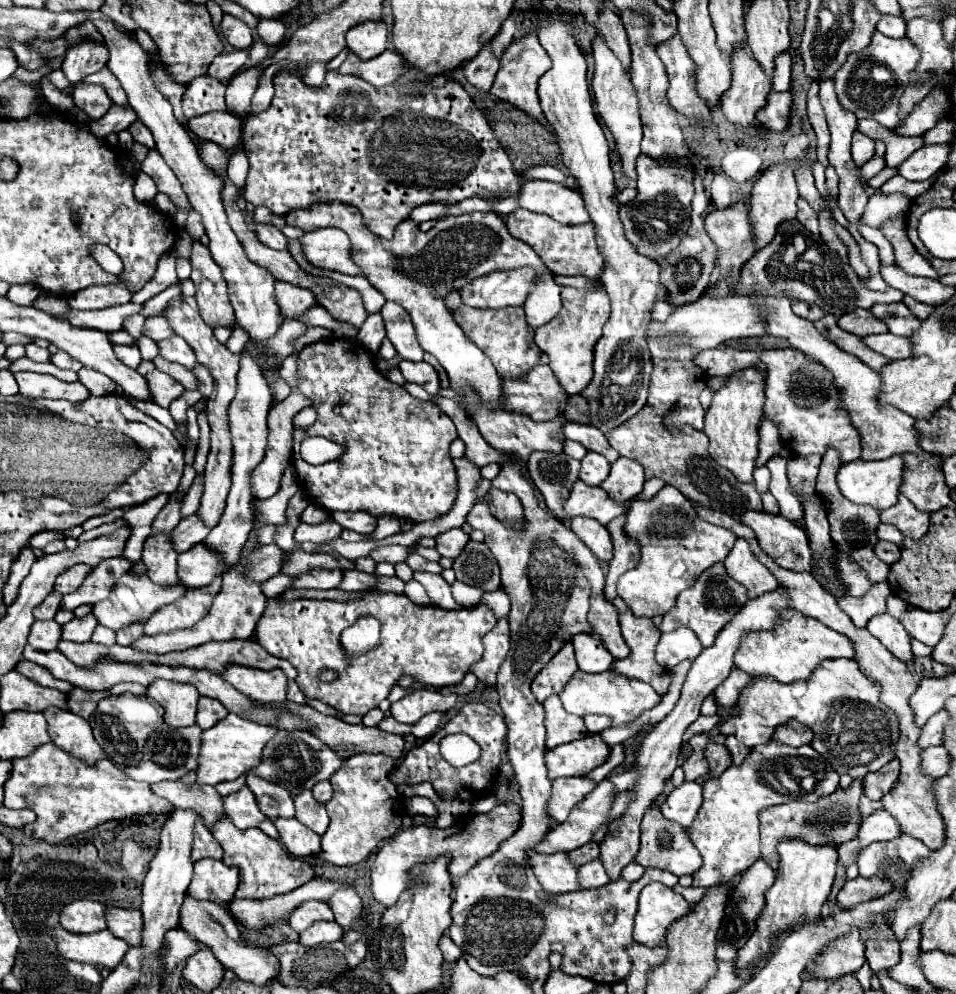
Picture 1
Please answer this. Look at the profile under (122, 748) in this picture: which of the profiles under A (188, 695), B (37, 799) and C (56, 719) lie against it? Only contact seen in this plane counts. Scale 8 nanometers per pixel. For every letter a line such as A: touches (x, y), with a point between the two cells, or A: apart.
A: touches (159, 705)
B: touches (113, 761)
C: touches (95, 738)

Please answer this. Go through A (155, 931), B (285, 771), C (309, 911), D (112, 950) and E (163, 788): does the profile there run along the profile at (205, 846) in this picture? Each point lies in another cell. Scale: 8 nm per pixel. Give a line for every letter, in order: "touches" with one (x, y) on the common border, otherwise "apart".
A: touches (192, 839)
B: apart
C: apart
D: apart
E: touches (205, 825)

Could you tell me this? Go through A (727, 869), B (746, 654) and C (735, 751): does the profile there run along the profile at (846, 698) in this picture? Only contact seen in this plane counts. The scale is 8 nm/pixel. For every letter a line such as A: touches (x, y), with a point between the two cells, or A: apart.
A: touches (825, 759)
B: touches (811, 674)
C: touches (739, 741)

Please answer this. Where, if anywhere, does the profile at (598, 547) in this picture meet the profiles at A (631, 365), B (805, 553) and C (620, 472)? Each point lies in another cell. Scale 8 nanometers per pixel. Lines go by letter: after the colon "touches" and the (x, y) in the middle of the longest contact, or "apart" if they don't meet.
A: apart
B: apart
C: apart

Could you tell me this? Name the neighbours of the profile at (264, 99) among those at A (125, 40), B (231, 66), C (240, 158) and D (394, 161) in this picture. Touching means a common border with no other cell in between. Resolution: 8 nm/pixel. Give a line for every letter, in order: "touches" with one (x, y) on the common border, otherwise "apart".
A: apart
B: apart
C: apart
D: touches (271, 98)

